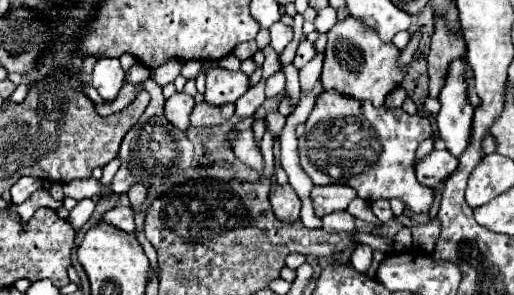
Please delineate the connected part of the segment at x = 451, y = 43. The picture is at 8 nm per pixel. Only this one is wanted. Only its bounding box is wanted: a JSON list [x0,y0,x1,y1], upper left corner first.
[428,18,466,98]

